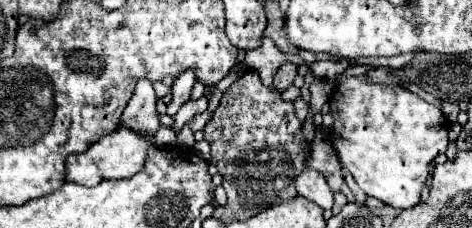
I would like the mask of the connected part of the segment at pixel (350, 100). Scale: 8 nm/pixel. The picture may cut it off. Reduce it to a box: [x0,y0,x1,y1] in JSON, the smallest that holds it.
[329,76,447,210]

